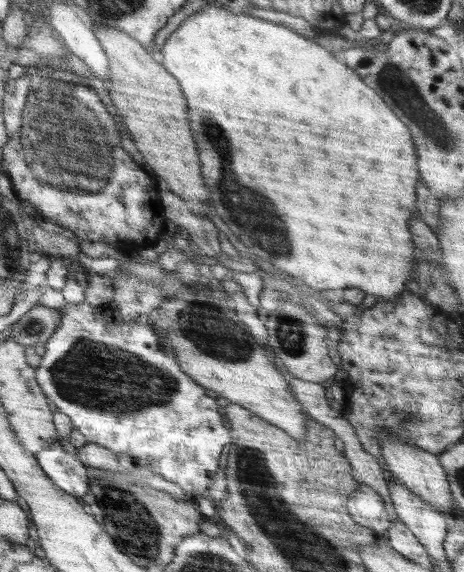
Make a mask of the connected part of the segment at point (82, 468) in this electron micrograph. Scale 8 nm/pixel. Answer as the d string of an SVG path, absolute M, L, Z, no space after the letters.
M59 443L35 454L35 458L47 477L65 493L75 497L87 493L86 465L69 455Z

